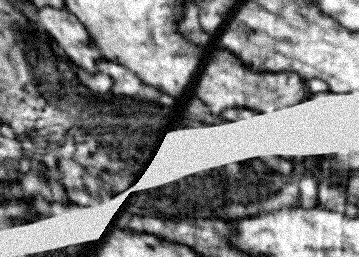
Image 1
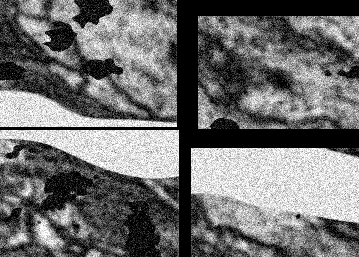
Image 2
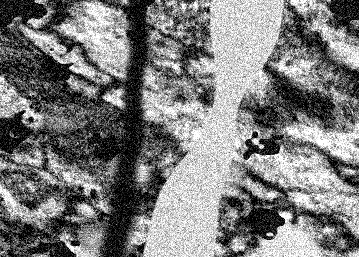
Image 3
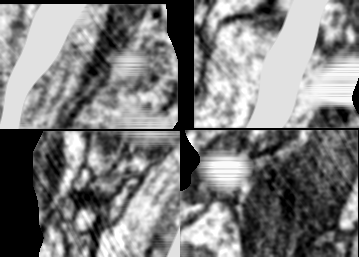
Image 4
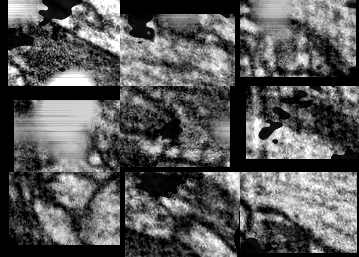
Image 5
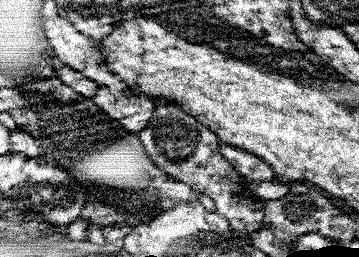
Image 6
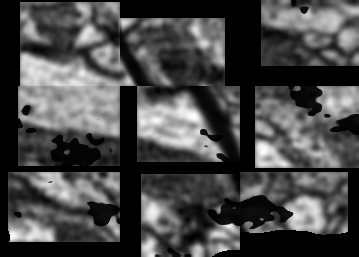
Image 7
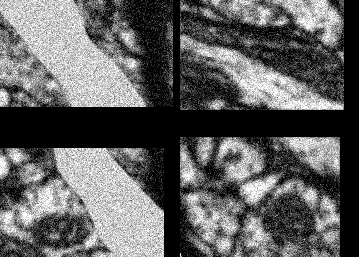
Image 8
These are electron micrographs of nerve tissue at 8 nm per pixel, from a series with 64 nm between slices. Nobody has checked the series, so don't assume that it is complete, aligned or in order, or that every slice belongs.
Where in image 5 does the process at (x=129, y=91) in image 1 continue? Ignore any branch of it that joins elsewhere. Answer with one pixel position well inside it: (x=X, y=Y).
(x=107, y=39)

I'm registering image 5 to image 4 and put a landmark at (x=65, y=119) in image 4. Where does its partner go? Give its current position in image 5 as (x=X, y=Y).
(x=136, y=244)

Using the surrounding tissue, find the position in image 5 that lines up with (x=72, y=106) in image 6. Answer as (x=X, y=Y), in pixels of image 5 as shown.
(x=60, y=40)

